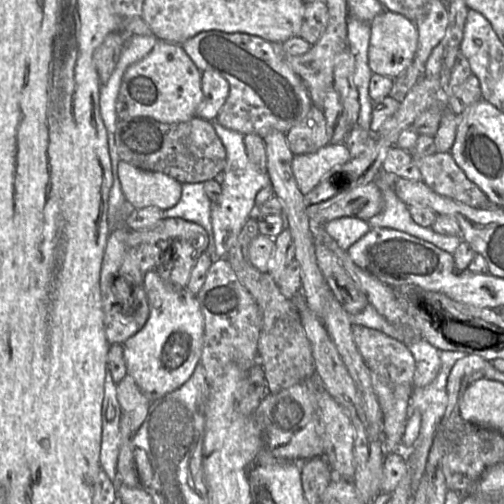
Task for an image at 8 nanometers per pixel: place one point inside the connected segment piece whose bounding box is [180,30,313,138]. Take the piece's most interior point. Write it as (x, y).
(265, 94)

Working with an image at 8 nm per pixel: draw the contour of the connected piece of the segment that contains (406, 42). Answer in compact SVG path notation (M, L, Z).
M384 10L372 20L370 27L369 67L372 73L395 79L414 61L418 44L417 26L402 14Z

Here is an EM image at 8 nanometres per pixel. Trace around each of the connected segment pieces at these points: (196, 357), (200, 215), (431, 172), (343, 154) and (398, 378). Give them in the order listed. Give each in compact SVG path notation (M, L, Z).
M149 271L144 277L143 287L147 294L149 317L144 327L123 343L124 359L128 375L132 376L142 393L153 402L181 387L191 377L200 362L203 346L203 315L196 295L187 288L177 288Z
M183 183L181 197L172 208L163 210L164 218L181 218L202 226L208 235L205 252L214 257L214 238L211 226L211 201L204 191L203 183Z
M410 151L421 173L421 181L435 193L475 208L486 208L488 198L470 181L450 152L420 155Z
M329 143L314 153L294 155L291 169L301 194L309 193L330 169L350 159L350 152L343 143Z
M352 325L352 337L371 372L390 385L408 385L413 390L416 366L406 344L362 325Z

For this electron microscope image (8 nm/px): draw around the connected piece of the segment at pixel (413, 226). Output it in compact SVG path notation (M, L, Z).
M379 172L375 182L383 197L381 211L367 220L370 228L391 228L428 241L438 248L453 255L461 235L443 235L435 232L432 227L418 225L411 217L408 206L397 197L393 189L393 181L398 176L392 173Z

